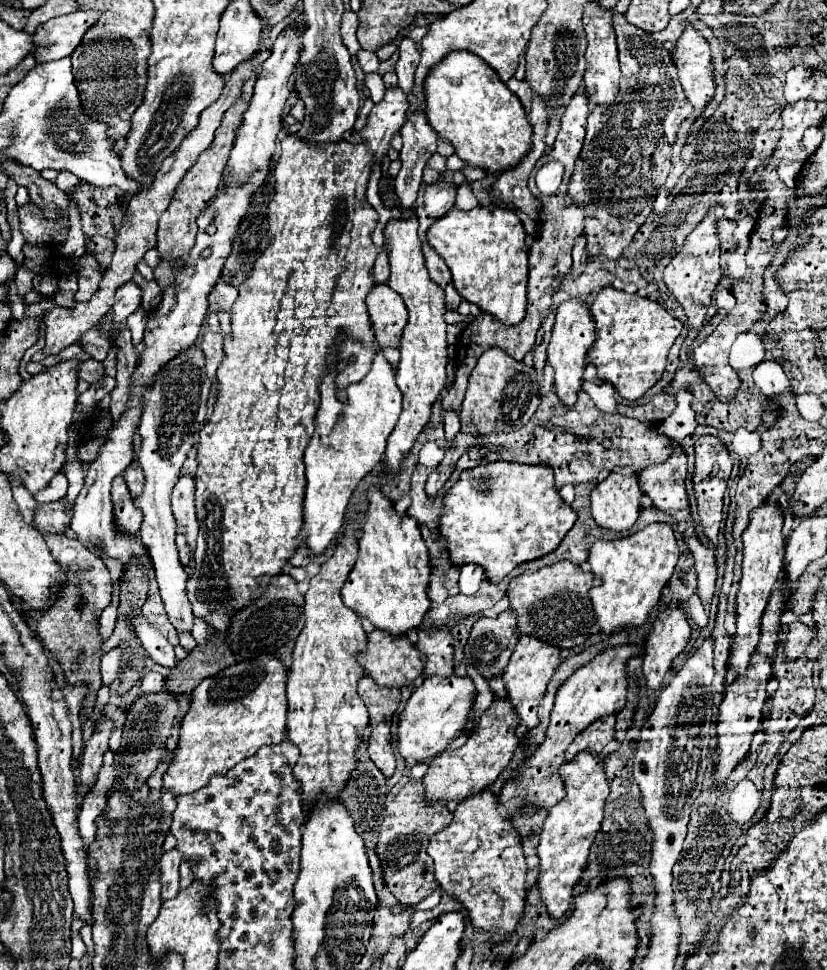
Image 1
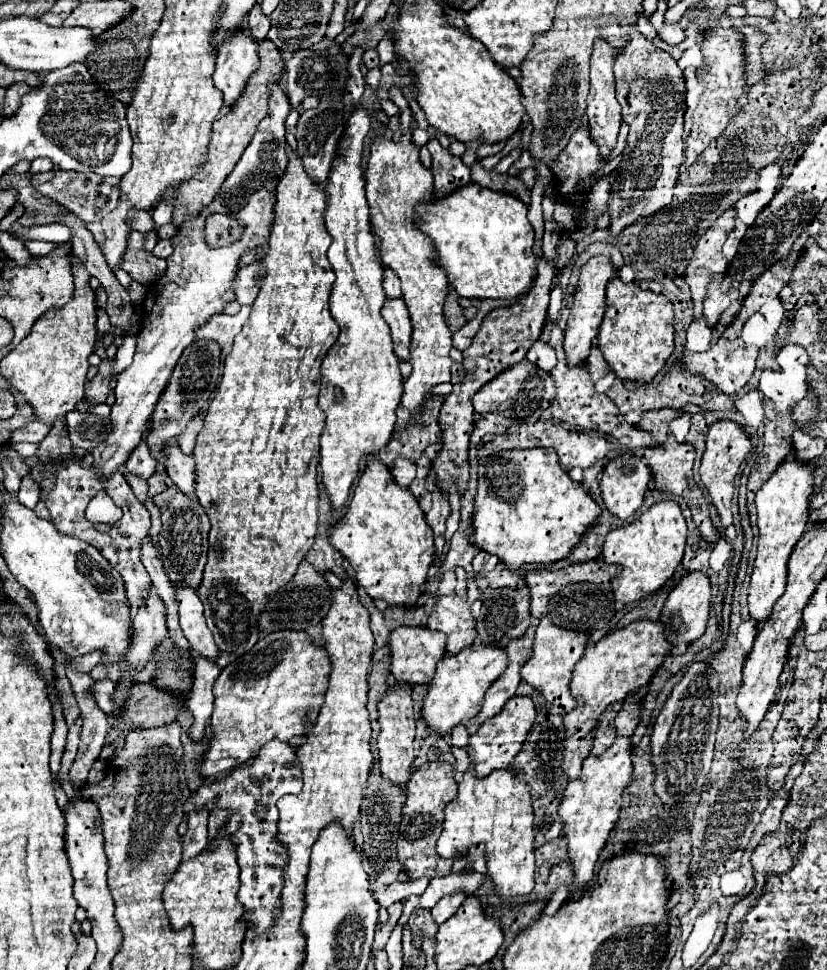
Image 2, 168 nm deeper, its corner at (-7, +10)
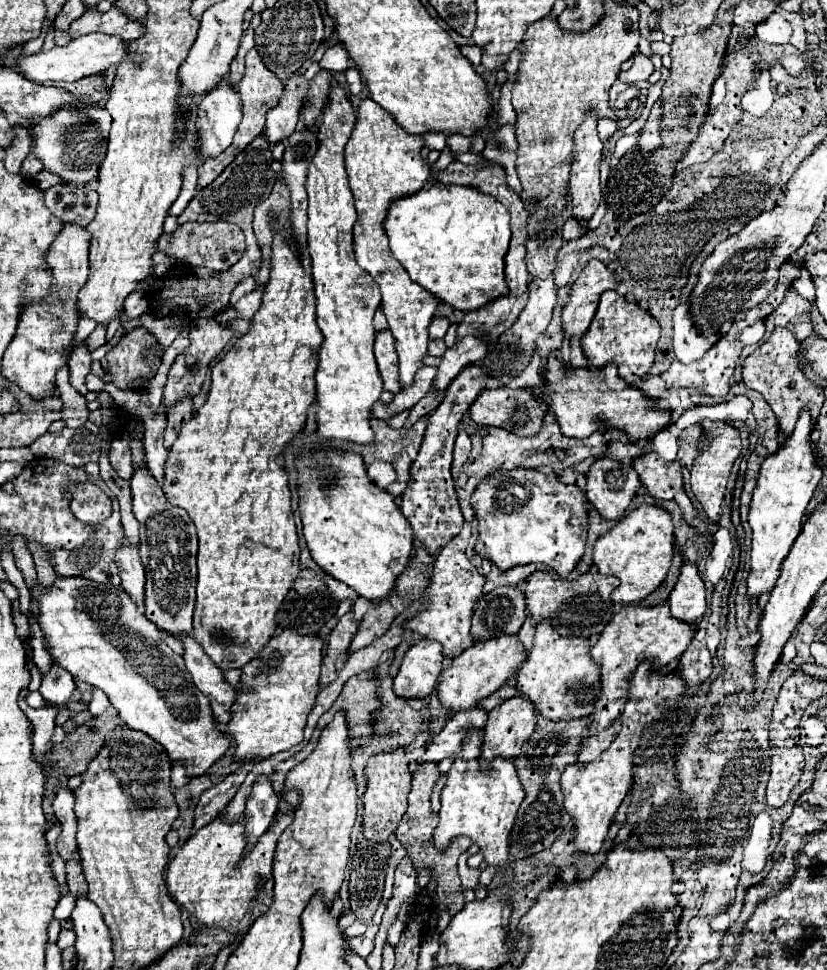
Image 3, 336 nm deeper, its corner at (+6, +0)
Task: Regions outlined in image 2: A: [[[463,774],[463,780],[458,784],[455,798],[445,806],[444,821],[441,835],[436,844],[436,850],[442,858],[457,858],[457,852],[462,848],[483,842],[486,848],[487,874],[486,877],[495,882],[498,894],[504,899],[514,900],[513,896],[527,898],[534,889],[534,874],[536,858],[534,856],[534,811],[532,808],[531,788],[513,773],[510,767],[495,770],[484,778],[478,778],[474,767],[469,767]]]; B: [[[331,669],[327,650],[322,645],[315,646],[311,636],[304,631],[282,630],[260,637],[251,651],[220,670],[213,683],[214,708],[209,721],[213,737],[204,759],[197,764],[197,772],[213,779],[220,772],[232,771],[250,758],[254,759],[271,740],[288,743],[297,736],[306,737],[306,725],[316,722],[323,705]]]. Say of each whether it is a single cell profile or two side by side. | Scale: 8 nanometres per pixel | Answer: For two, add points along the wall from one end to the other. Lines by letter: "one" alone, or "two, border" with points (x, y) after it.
A: one
B: one

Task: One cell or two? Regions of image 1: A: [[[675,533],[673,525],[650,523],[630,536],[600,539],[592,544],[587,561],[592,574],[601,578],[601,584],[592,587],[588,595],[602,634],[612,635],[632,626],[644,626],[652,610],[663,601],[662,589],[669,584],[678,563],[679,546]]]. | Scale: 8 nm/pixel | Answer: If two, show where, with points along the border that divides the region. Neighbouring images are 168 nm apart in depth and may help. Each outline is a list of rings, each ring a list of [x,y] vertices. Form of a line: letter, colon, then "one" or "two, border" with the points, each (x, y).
A: one

